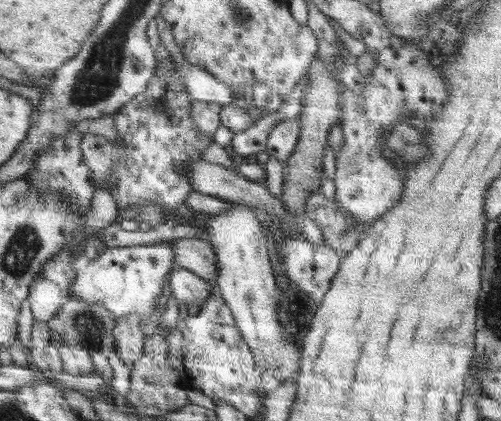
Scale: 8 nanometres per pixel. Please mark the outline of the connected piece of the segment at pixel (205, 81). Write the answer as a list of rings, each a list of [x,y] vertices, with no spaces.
[[[158,17],[158,29],[160,29],[160,37],[162,37],[162,43],[166,43],[168,51],[174,55],[174,61],[180,65],[180,75],[188,87],[188,93],[196,99],[196,101],[204,101],[204,103],[220,103],[222,107],[226,105],[232,105],[234,99],[242,99],[242,97],[234,97],[232,91],[234,87],[228,87],[224,85],[222,81],[218,81],[216,75],[208,73],[206,69],[200,69],[200,67],[192,67],[192,63],[182,55],[182,49],[180,45],[176,43],[176,37],[172,33],[172,29],[168,29],[168,23],[164,17]]]

